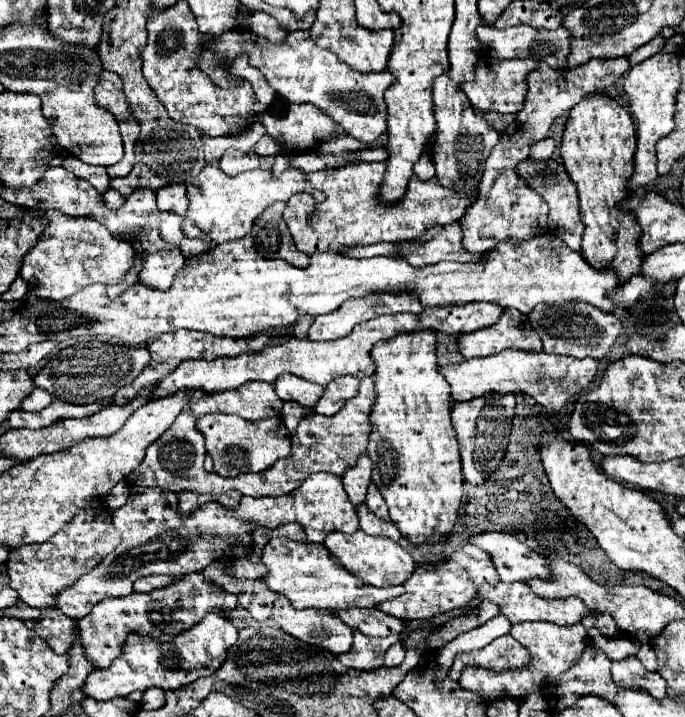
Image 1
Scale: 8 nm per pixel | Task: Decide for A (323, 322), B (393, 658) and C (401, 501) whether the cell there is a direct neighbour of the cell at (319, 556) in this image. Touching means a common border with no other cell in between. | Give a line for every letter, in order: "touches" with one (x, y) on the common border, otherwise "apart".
A: apart
B: apart
C: apart

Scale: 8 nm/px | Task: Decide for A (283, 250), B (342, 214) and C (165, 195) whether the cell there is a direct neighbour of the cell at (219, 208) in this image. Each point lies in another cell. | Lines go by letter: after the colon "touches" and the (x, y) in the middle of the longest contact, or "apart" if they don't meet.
A: touches (263, 211)
B: touches (309, 193)
C: touches (187, 198)

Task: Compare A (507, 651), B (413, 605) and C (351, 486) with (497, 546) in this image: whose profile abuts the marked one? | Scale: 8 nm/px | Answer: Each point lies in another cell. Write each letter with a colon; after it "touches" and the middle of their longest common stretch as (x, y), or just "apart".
A: apart
B: touches (490, 557)
C: apart

